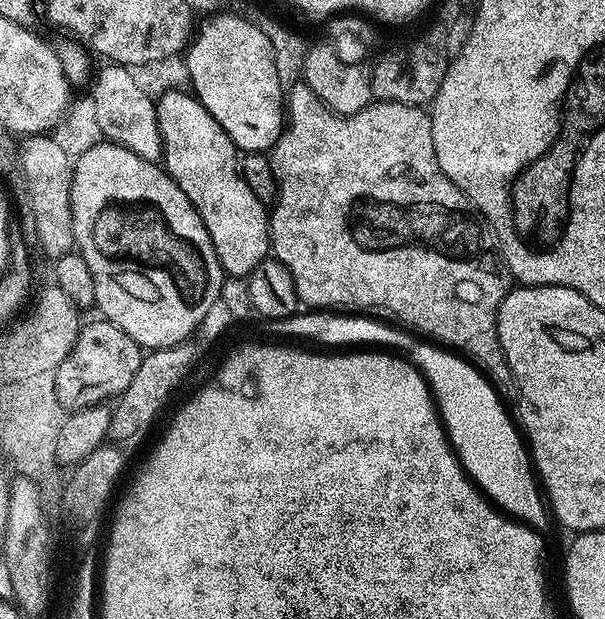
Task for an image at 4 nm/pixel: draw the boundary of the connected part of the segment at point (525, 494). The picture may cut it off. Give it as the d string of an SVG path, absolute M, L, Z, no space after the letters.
M430 341L415 342L414 360L430 387L454 454L474 486L505 514L539 533L545 532L548 507L530 452L511 412L509 415L502 408L503 400L494 384L463 356Z

